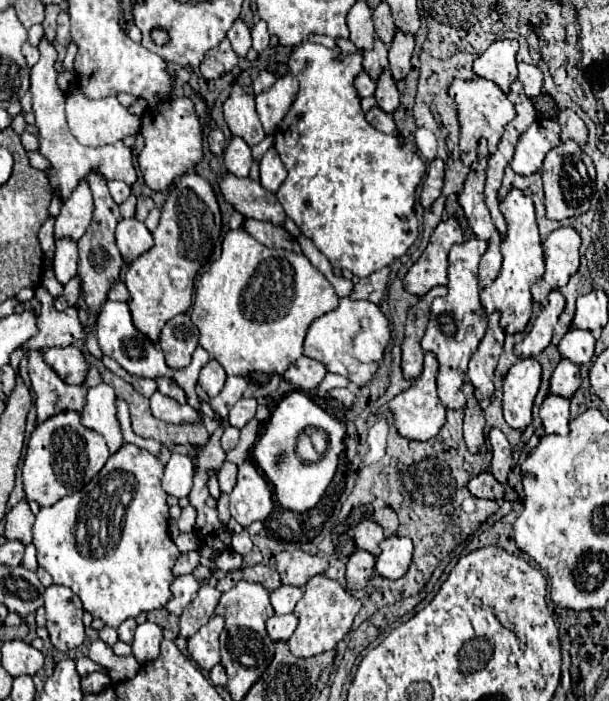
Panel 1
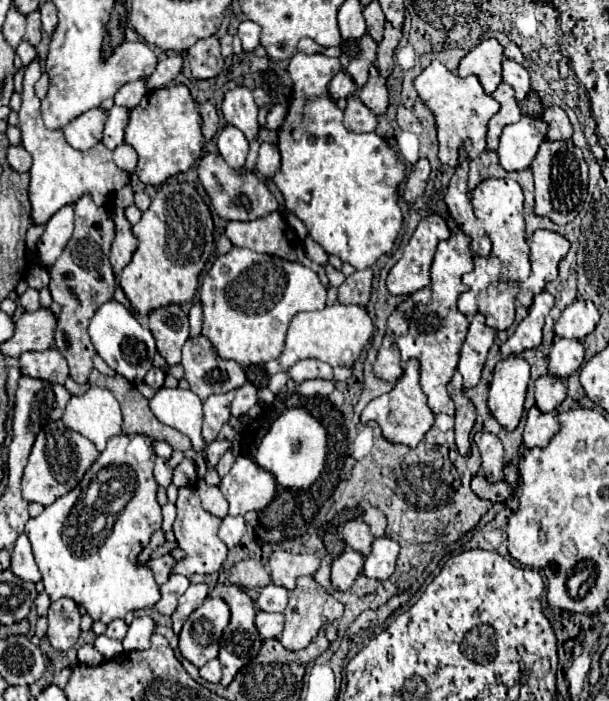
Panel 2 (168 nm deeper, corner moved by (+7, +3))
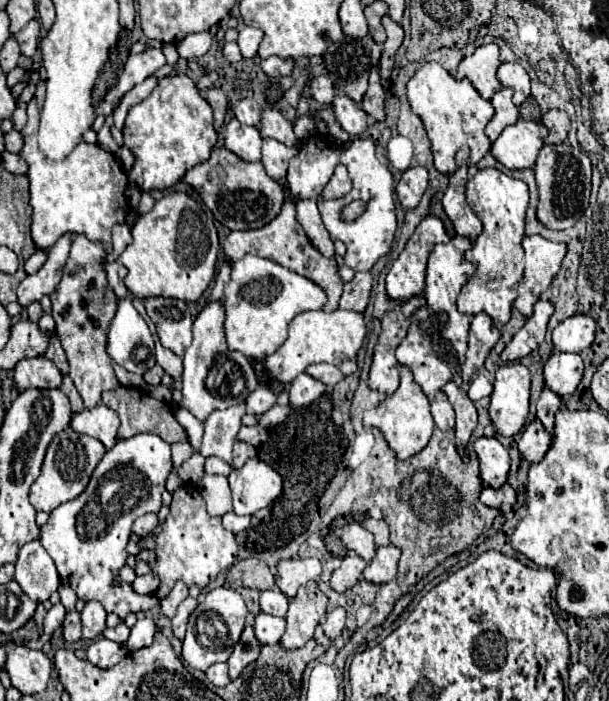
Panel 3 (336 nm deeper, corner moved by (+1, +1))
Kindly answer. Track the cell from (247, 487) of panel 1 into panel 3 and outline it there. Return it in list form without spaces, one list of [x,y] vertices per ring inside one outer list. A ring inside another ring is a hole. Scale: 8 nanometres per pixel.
[[[250,458],[240,470],[232,470],[228,480],[238,516],[266,508],[282,494],[282,476],[258,458]]]

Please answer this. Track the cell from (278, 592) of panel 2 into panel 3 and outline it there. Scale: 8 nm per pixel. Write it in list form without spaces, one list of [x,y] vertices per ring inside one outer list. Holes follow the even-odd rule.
[[[270,588],[260,592],[260,610],[272,616],[284,616],[288,610],[288,598],[280,592],[280,588]]]

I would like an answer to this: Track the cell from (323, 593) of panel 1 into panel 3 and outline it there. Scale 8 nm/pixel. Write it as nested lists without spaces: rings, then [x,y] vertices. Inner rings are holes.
[[[310,582],[298,590],[290,600],[286,612],[286,632],[280,640],[280,646],[286,650],[302,648],[312,636],[314,628],[320,622],[320,616],[326,612],[326,596],[318,590],[316,582]]]

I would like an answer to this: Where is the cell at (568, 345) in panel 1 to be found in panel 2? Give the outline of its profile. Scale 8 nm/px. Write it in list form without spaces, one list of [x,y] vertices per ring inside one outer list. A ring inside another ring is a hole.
[[[556,338],[548,354],[548,372],[558,378],[568,378],[584,362],[584,346],[580,340]]]

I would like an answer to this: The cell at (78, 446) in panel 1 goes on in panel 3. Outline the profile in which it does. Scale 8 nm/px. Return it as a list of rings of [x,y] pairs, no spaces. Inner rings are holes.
[[[72,428],[58,432],[48,446],[48,452],[46,452],[46,458],[44,458],[44,464],[42,464],[42,472],[32,484],[30,504],[36,510],[50,514],[60,504],[64,504],[72,498],[78,498],[84,492],[94,468],[98,466],[98,462],[102,460],[104,454],[106,454],[106,448],[102,446],[100,440],[96,440],[92,436],[78,434]]]

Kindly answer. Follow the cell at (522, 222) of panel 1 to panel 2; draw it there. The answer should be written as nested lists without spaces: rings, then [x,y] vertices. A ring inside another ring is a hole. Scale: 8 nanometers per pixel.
[[[492,178],[476,186],[472,192],[472,206],[492,240],[492,252],[486,258],[474,258],[474,272],[462,278],[470,290],[459,296],[457,306],[466,316],[482,312],[486,316],[486,324],[494,330],[508,330],[514,324],[518,284],[524,274],[530,274],[530,248],[526,244],[524,228],[524,194],[514,180]]]

